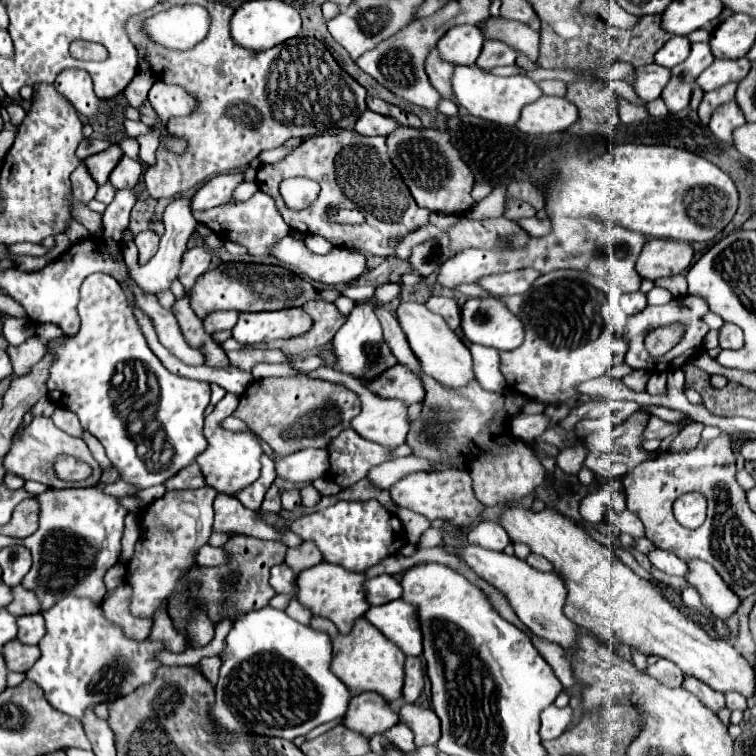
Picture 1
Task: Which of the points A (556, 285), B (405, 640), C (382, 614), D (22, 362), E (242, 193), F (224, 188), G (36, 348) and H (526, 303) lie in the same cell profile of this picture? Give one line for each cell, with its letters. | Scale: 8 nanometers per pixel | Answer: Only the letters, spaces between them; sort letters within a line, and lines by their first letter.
A H
B C
D G
E
F

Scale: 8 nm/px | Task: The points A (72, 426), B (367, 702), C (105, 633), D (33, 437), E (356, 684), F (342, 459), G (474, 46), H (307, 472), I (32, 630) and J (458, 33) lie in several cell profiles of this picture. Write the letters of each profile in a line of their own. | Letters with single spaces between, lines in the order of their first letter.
A
B
C
D
E
F
G J
H
I

